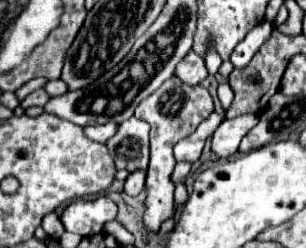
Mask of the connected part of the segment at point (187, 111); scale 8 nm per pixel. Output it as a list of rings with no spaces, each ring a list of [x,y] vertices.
[[[169,78],[161,88],[147,96],[137,108],[135,116],[143,118],[151,126],[151,160],[147,168],[147,180],[145,180],[145,214],[143,214],[143,226],[147,232],[157,232],[165,220],[175,216],[175,198],[173,190],[175,184],[171,182],[171,172],[175,166],[173,158],[173,146],[183,140],[185,136],[193,134],[195,128],[213,112],[213,98],[211,94],[201,86],[189,86],[181,80]]]

